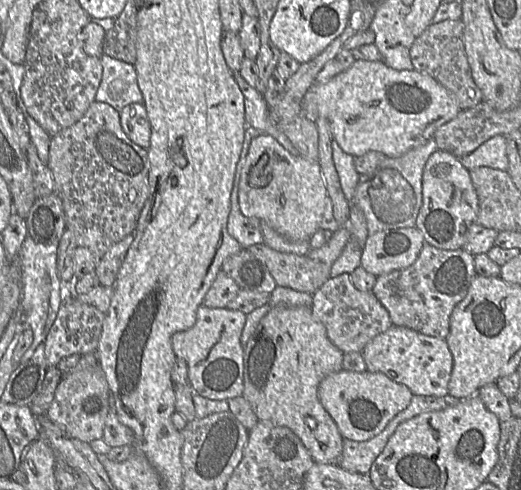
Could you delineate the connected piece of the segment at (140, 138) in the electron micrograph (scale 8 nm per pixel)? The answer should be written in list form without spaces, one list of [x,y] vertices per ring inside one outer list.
[[[132,103],[125,106],[119,113],[120,124],[127,137],[136,145],[148,149],[151,125],[145,106],[140,103]]]

